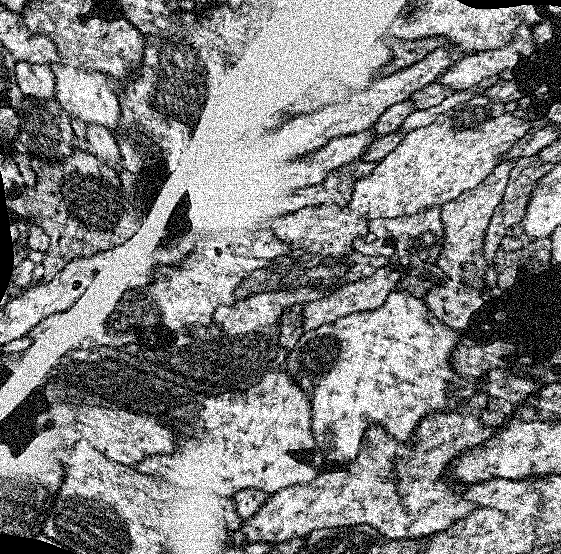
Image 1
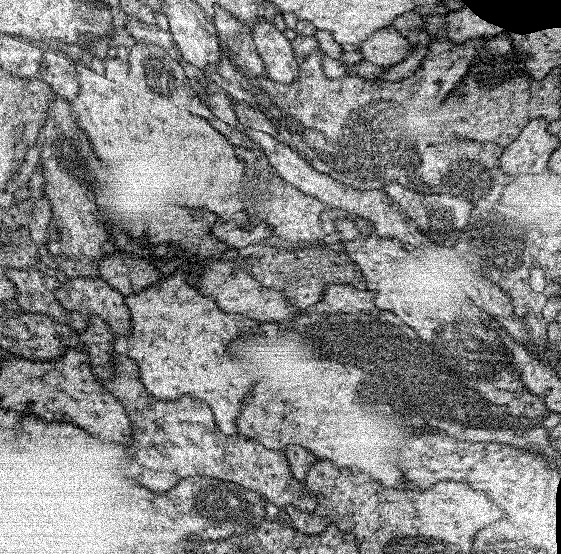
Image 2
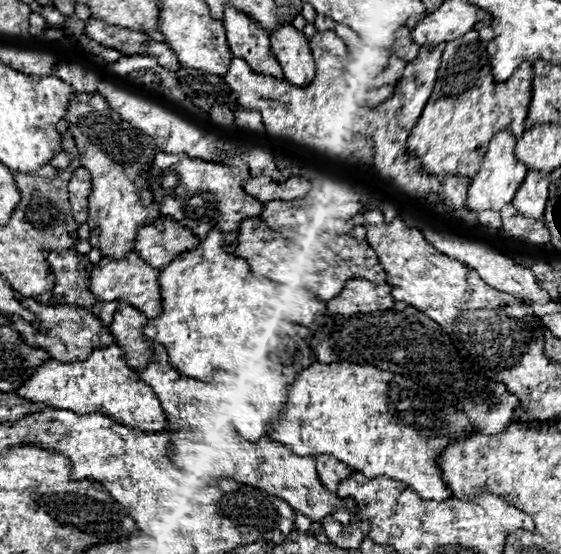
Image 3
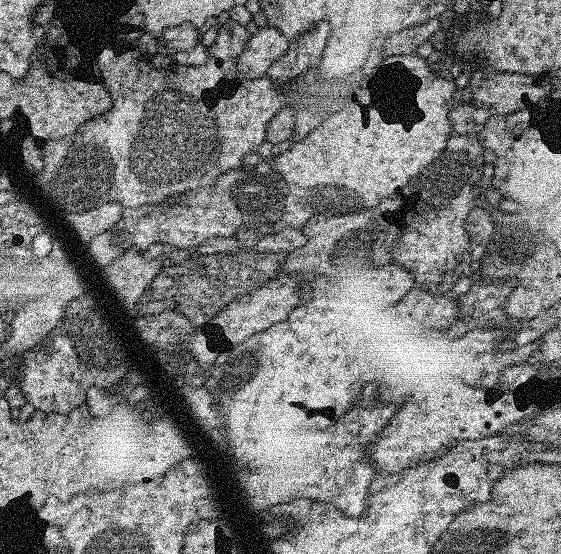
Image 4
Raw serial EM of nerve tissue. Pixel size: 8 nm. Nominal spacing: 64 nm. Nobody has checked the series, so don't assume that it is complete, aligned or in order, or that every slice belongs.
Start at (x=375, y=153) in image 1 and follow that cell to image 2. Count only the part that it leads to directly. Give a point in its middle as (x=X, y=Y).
(x=233, y=136)

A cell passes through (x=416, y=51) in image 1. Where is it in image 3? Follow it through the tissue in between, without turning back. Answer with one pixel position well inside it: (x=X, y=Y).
(x=249, y=43)

